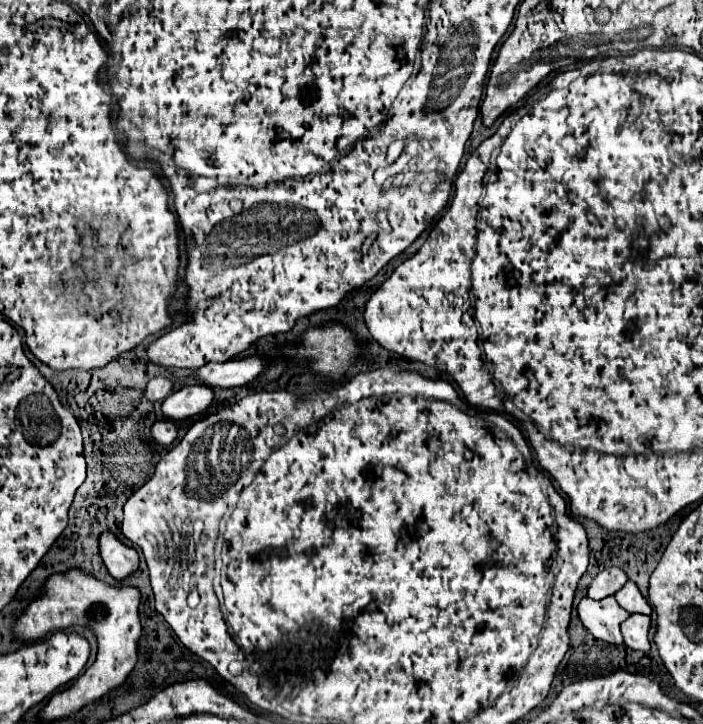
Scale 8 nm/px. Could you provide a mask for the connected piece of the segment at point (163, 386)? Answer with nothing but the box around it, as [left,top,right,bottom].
[145,376,173,402]

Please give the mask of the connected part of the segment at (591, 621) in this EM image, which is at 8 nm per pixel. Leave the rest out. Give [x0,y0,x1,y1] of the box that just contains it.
[577,596,629,644]

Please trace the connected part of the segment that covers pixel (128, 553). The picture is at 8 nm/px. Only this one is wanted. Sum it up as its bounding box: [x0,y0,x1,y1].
[99,530,139,580]

